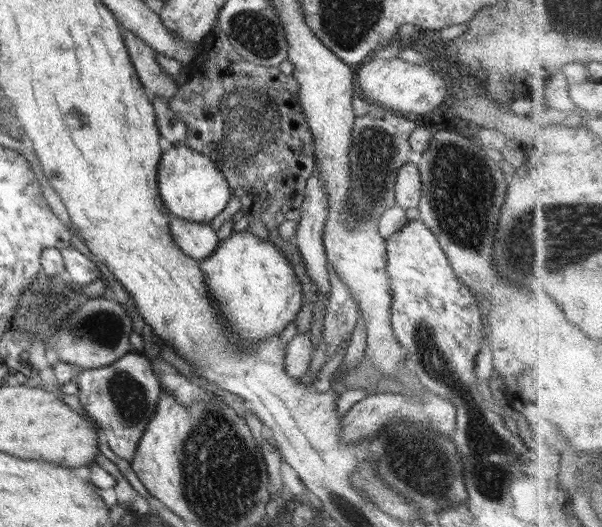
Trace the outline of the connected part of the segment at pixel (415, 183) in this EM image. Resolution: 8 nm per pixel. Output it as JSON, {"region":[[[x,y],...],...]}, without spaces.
{"region":[[[407,162],[399,168],[397,178],[395,178],[395,202],[404,210],[415,208],[421,200],[421,175],[419,175],[418,166],[413,162]]]}

